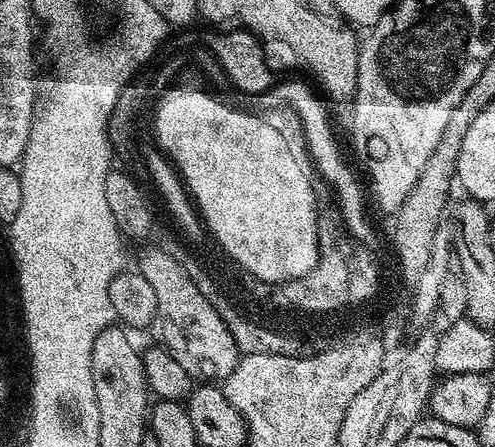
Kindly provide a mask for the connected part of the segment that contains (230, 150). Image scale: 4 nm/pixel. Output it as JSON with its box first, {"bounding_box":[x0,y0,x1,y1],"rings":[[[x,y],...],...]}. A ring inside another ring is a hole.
{"bounding_box":[154,92,318,282],"rings":[[[203,92],[200,96],[175,96],[169,100],[161,100],[157,103],[158,111],[154,114],[154,130],[158,133],[157,145],[164,151],[166,157],[176,167],[177,173],[181,175],[181,180],[193,201],[197,212],[204,219],[205,225],[210,225],[213,240],[226,242],[227,248],[234,250],[237,258],[242,258],[245,266],[250,266],[253,274],[263,274],[263,276],[274,276],[280,282],[290,282],[294,278],[299,278],[308,273],[316,263],[318,263],[318,214],[314,211],[314,186],[310,183],[308,175],[302,171],[300,163],[294,159],[294,154],[290,151],[290,146],[286,143],[286,138],[274,126],[269,126],[266,122],[261,122],[259,115],[254,112],[245,114],[242,110],[233,110],[230,106],[225,106],[222,102],[217,102],[213,98],[213,93]]]}

